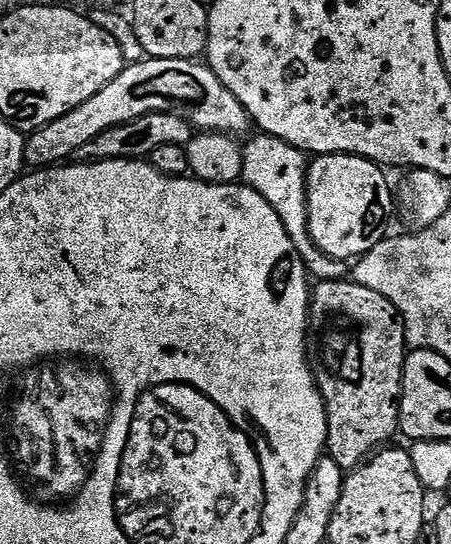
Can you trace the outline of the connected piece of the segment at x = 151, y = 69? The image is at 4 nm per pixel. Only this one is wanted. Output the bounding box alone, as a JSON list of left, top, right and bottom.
[23,58,253,169]

